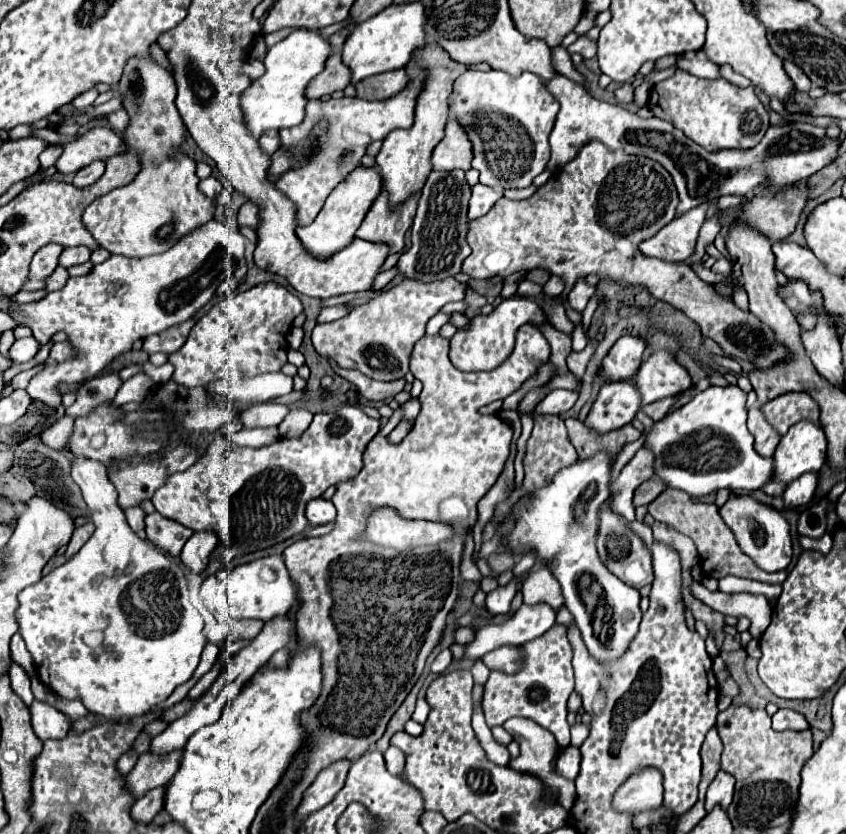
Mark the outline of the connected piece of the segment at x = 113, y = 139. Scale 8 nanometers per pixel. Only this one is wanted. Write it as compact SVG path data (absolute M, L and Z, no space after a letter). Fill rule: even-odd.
M96 127L90 133L82 135L74 143L64 145L64 153L56 163L56 169L60 173L76 173L82 167L90 165L92 161L106 161L108 157L124 153L126 147L112 129L108 127Z

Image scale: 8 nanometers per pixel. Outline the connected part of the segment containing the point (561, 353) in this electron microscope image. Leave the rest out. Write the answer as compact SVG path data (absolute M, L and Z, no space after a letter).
M550 323L542 325L540 331L544 333L544 337L548 337L548 343L550 343L550 347L552 347L550 361L556 365L558 375L564 375L564 373L568 371L568 367L566 367L566 357L568 357L568 353L572 351L572 349L570 349L570 337L568 337L566 333L556 331Z

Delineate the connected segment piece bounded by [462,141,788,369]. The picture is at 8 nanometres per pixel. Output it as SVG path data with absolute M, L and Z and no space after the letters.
M590 141L530 199L510 201L502 197L484 217L470 221L468 243L472 247L472 253L470 257L466 257L462 271L472 279L490 279L496 275L504 279L520 269L548 269L552 275L560 275L564 279L566 291L562 293L562 297L570 293L578 277L586 277L590 273L598 273L600 277L616 281L624 279L630 285L644 285L656 299L668 301L670 305L680 309L688 319L698 323L702 335L712 337L728 357L738 361L752 361L756 369L768 369L784 363L788 359L788 349L776 341L774 331L766 323L762 323L750 311L744 313L744 309L738 309L730 297L718 297L718 293L714 293L714 287L702 283L690 267L686 271L686 265L670 267L666 261L640 255L638 243L668 225L674 219L676 205L678 191L672 183L672 177L658 161L642 155L628 155L622 149L606 149L606 145L602 145L600 141Z

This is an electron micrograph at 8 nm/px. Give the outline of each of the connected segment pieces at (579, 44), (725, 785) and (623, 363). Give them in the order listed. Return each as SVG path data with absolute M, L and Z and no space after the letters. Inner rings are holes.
M582 35L582 37L578 37L578 39L568 47L568 51L570 51L570 55L572 55L572 53L582 55L582 59L586 61L586 59L596 57L596 51L598 51L596 47L598 47L596 41L592 41L588 35Z
M720 771L714 779L714 783L710 783L710 787L708 787L706 811L712 811L716 805L720 805L726 811L732 801L732 793L734 793L734 777Z
M620 337L602 363L602 375L606 375L612 381L630 379L632 375L636 375L646 347L648 343L642 337Z

